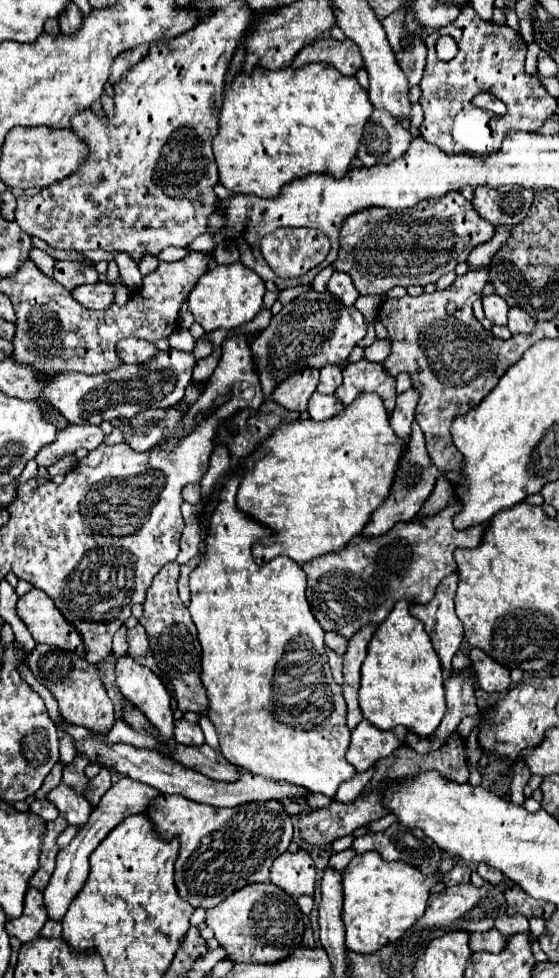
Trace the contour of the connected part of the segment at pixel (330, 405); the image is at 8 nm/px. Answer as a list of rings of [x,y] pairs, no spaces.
[[[312,393],[310,401],[308,401],[308,413],[312,419],[316,421],[324,421],[334,417],[336,413],[340,413],[344,409],[344,403],[340,399],[336,399],[334,395],[320,395],[320,393]]]

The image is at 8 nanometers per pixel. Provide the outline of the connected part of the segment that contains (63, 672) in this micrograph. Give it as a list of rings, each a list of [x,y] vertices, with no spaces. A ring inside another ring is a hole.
[[[36,645],[28,655],[28,667],[34,677],[56,697],[62,717],[72,725],[82,725],[98,733],[106,733],[114,723],[114,707],[106,695],[98,667],[80,659],[72,651],[64,651],[52,645]]]

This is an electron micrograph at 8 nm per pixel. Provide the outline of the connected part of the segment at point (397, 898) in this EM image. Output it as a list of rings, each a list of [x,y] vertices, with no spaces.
[[[376,851],[356,855],[342,871],[342,919],[346,927],[346,947],[356,953],[374,953],[382,945],[402,937],[402,933],[424,915],[430,889],[452,867],[454,863],[450,859],[444,859],[440,863],[440,873],[432,873],[432,877],[428,877],[420,873],[420,869],[416,869],[414,865],[406,865],[402,861],[382,861],[380,853]]]

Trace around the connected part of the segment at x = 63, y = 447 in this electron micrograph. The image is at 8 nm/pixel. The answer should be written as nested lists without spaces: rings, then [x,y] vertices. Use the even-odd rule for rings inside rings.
[[[68,425],[68,429],[58,431],[56,441],[52,445],[44,445],[40,453],[34,457],[34,461],[42,467],[50,467],[56,461],[60,461],[64,455],[72,455],[76,449],[84,447],[88,451],[102,445],[106,439],[106,433],[100,425]]]

